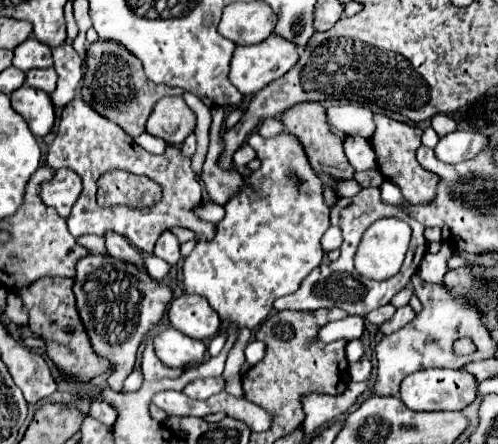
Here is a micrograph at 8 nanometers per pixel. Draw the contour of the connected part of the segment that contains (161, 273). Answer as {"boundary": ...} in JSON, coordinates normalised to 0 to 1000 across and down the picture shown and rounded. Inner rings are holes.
{"boundary":[[[313,577],[289,579],[287,590],[299,617],[317,631],[329,626],[343,606],[343,599],[337,592]]]}

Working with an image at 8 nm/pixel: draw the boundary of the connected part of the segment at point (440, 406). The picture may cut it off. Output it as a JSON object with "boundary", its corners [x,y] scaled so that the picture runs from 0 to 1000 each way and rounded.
{"boundary":[[[843,833],[803,865],[803,901],[831,928],[932,923],[956,896],[956,856],[936,833]]]}

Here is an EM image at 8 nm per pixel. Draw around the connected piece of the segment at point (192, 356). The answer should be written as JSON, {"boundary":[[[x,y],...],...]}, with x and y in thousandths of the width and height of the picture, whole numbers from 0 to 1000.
{"boundary":[[[337,734],[309,761],[309,788],[325,820],[333,820],[337,829],[369,833],[410,815],[414,775],[406,766],[378,761],[365,748]]]}

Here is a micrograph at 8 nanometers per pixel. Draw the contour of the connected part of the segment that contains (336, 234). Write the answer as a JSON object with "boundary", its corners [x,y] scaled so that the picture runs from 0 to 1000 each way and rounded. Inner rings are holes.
{"boundary":[[[663,509],[659,523],[651,527],[647,536],[647,559],[651,568],[667,568],[667,563],[679,563],[687,550],[687,523],[679,509]]]}

